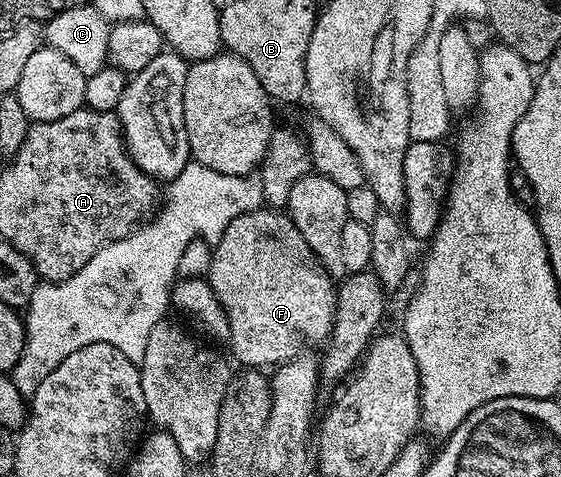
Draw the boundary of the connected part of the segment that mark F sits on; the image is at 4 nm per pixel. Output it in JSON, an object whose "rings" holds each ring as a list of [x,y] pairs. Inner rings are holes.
{"rings":[[[263,208],[261,210],[253,210],[247,214],[241,214],[232,219],[228,224],[228,228],[221,230],[217,238],[218,243],[214,246],[214,255],[210,258],[208,281],[210,287],[214,290],[214,295],[221,302],[222,309],[226,312],[228,328],[230,329],[228,335],[230,350],[242,361],[241,365],[246,368],[267,368],[266,366],[274,368],[281,363],[290,361],[292,358],[299,357],[303,353],[302,345],[305,342],[310,346],[321,347],[326,339],[330,337],[332,324],[334,323],[334,314],[338,311],[336,282],[332,275],[322,267],[322,261],[312,252],[312,248],[308,248],[308,243],[304,240],[300,228],[296,228],[296,224],[290,219],[289,213],[283,212],[278,208]]]}

